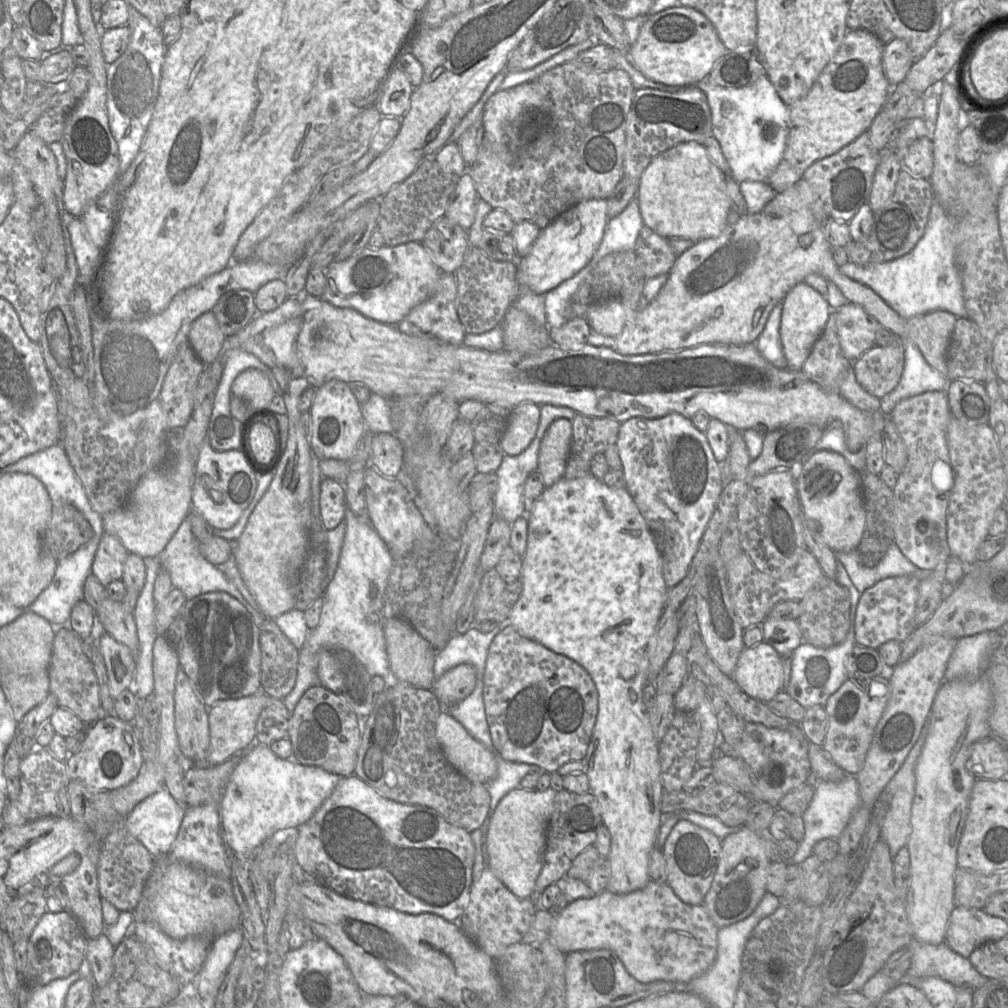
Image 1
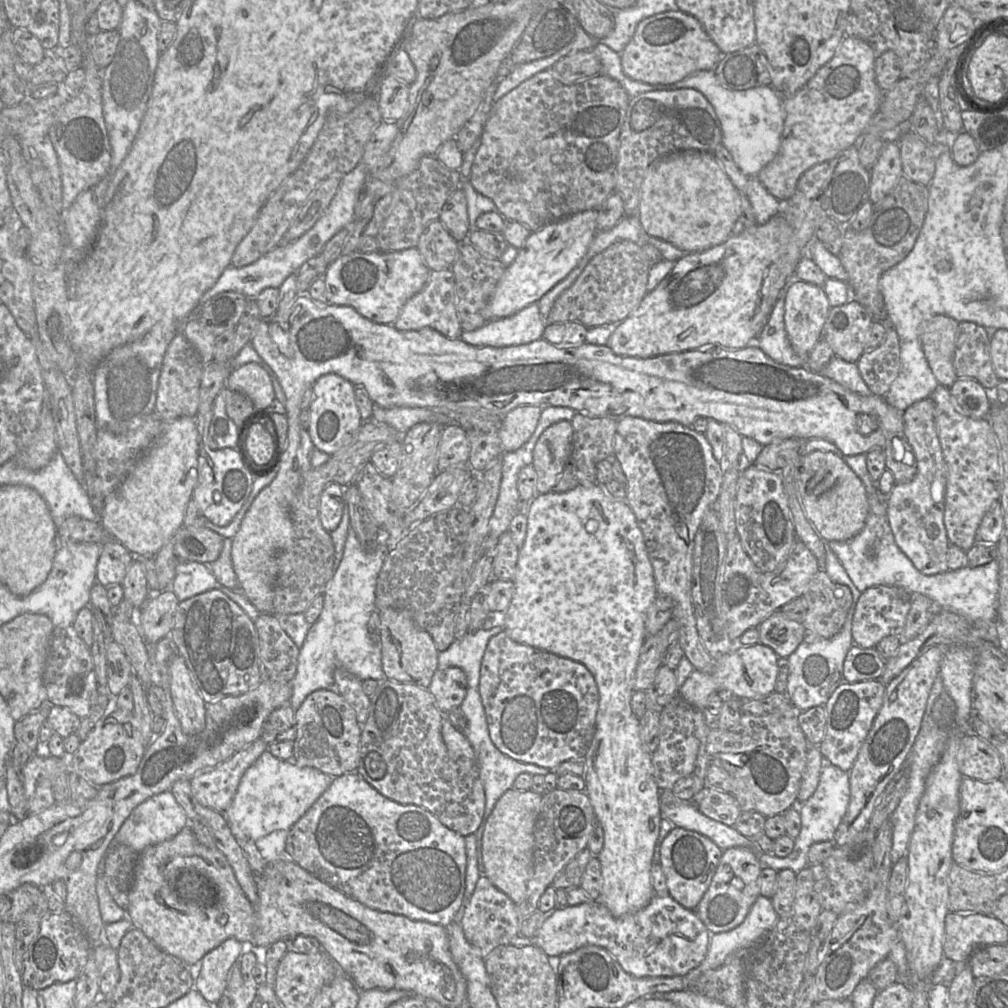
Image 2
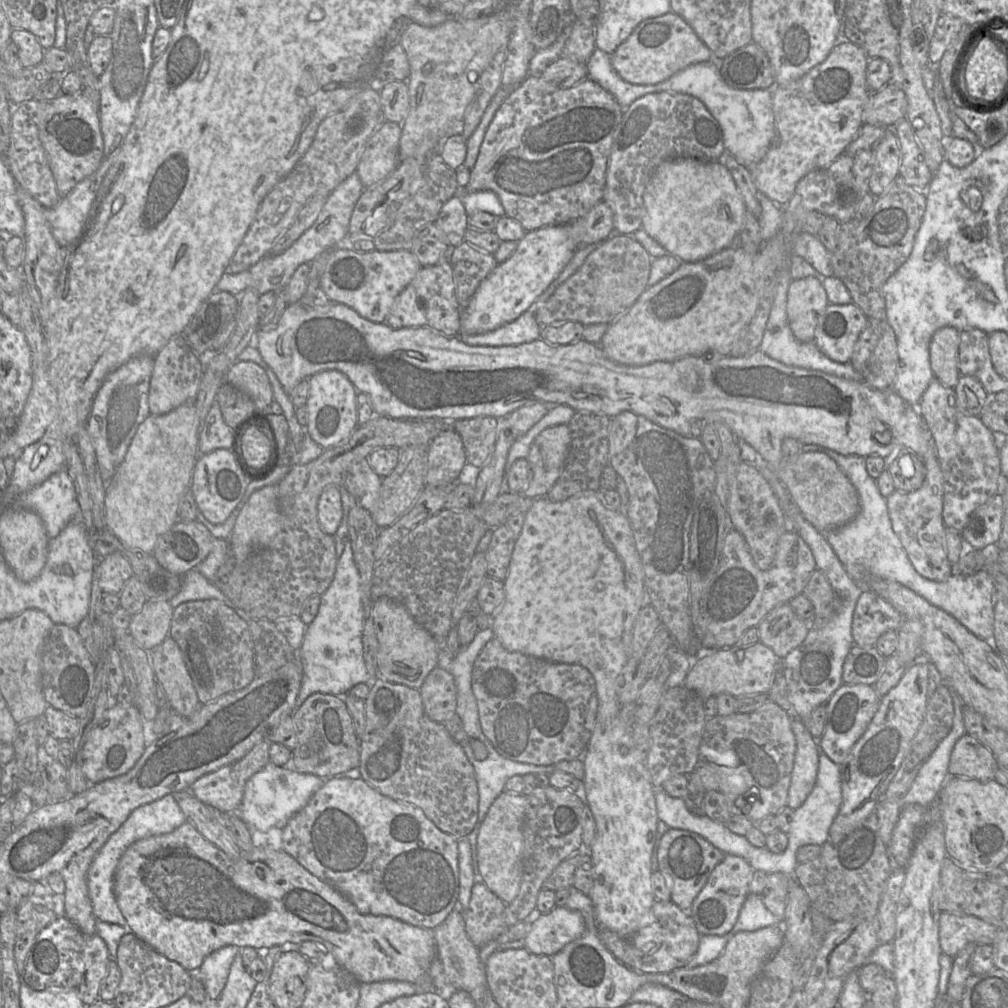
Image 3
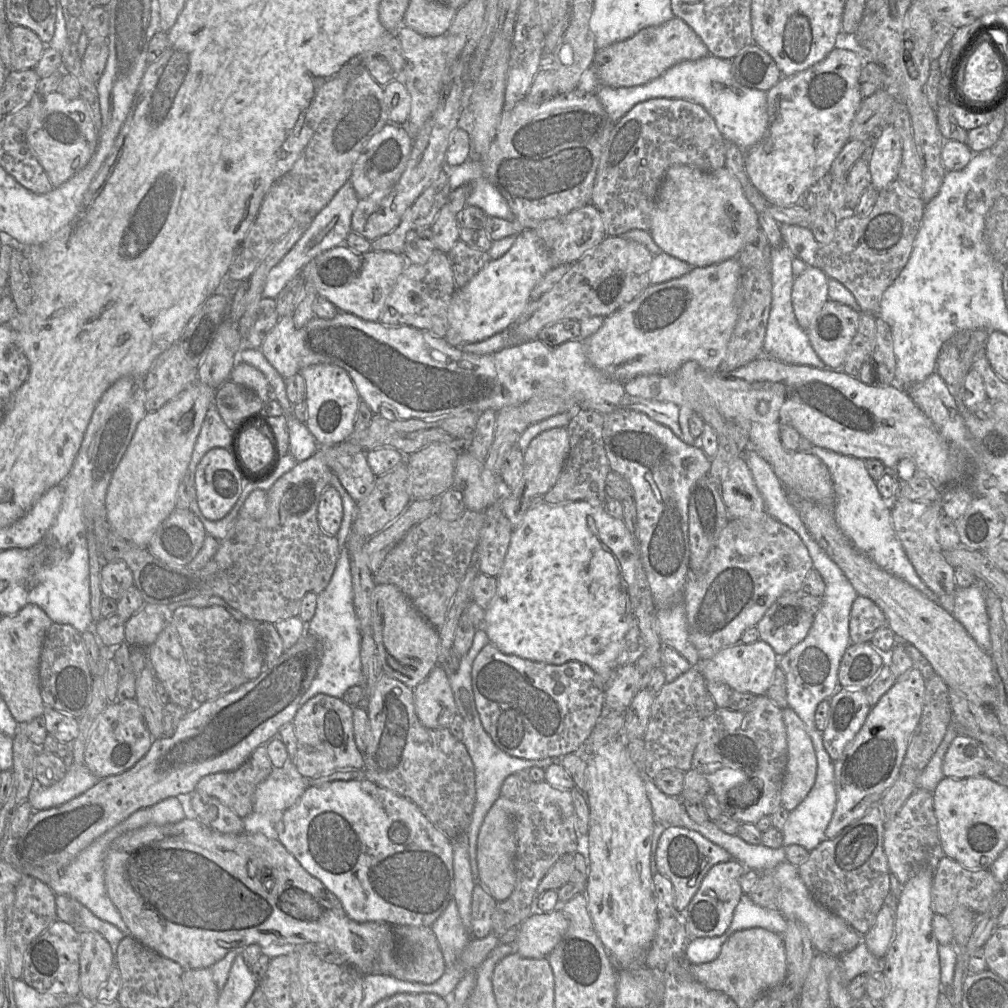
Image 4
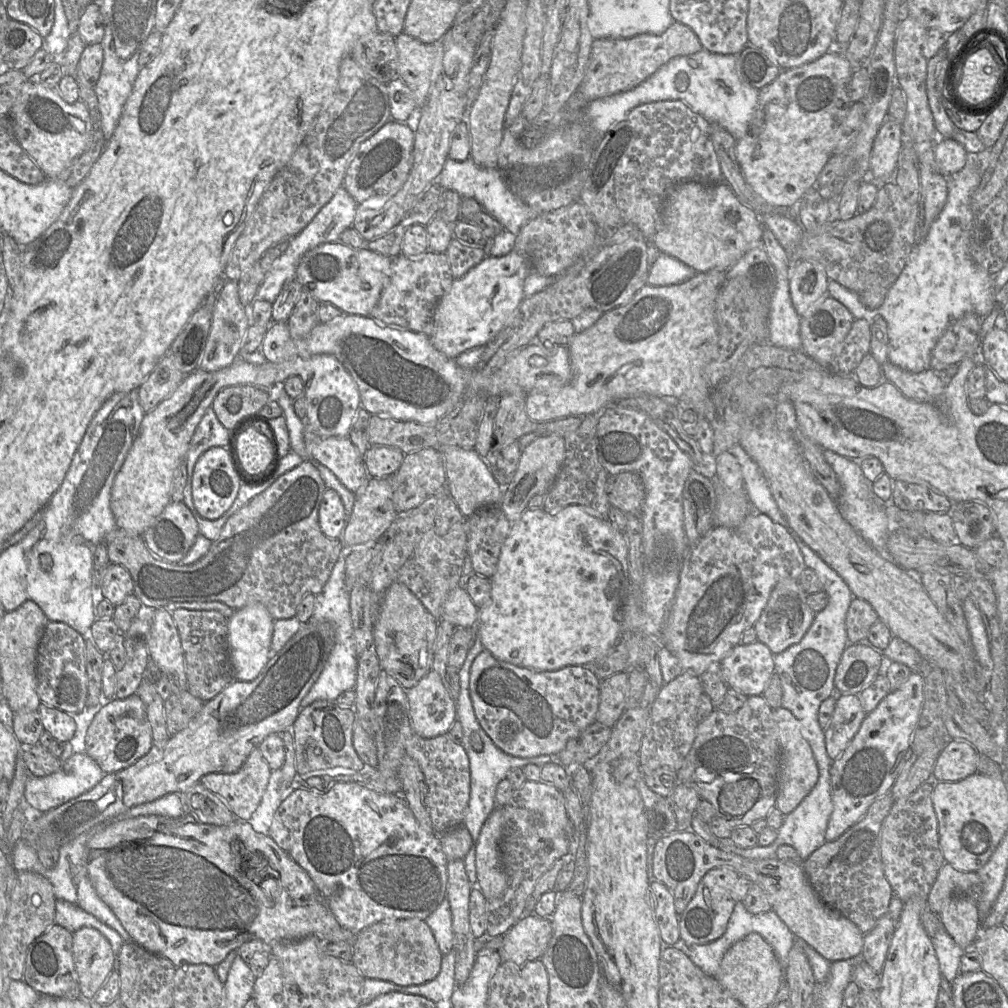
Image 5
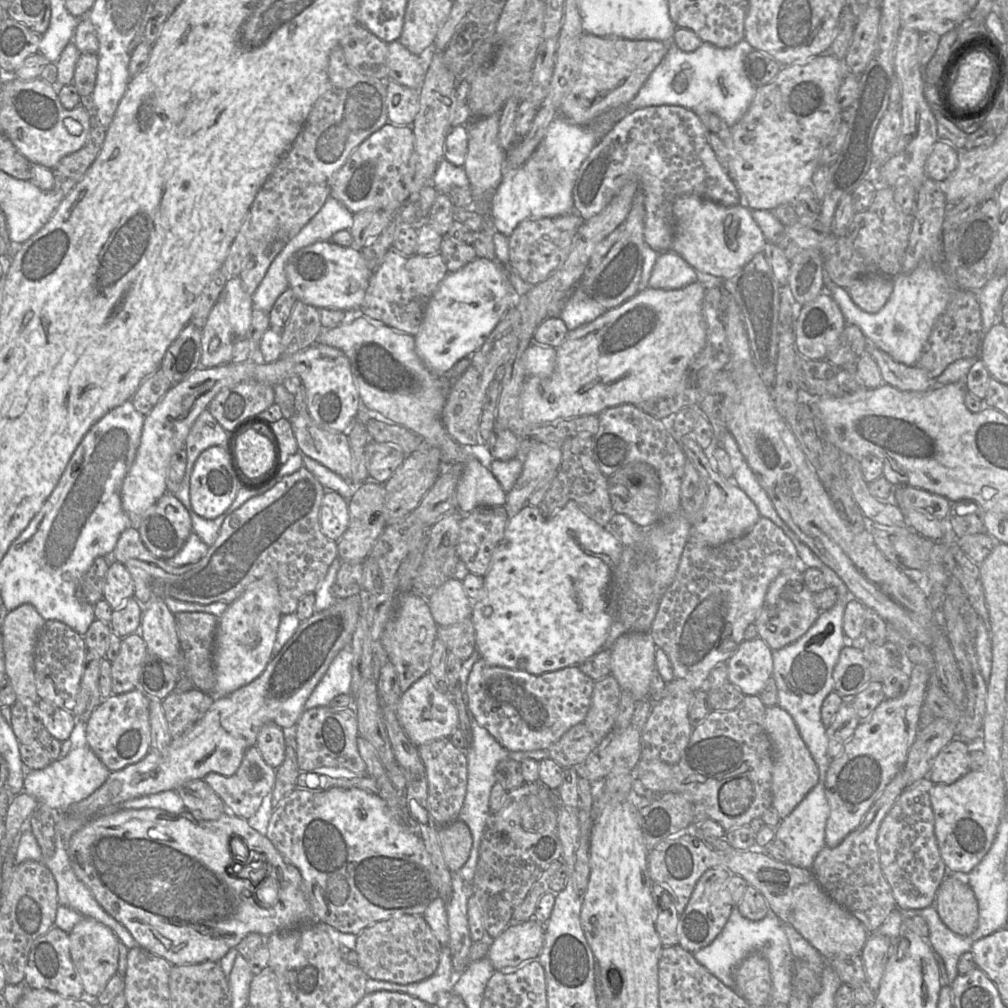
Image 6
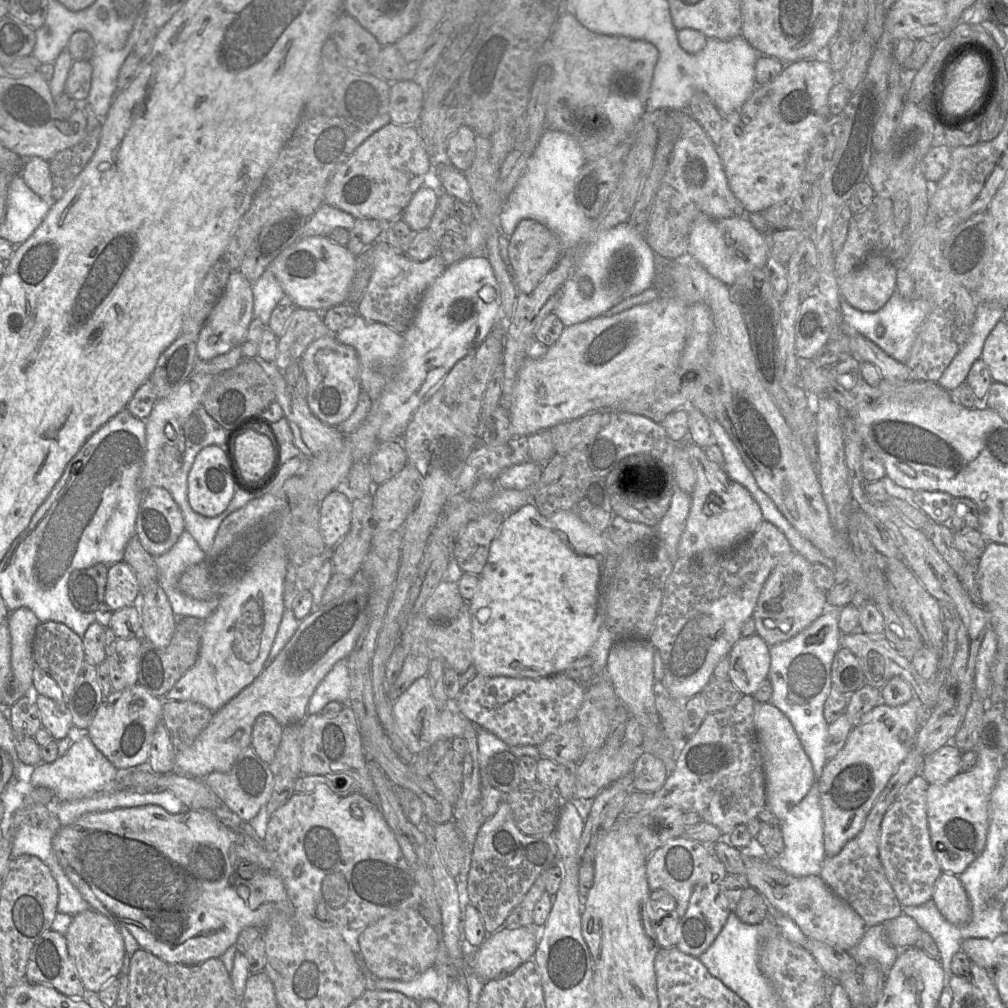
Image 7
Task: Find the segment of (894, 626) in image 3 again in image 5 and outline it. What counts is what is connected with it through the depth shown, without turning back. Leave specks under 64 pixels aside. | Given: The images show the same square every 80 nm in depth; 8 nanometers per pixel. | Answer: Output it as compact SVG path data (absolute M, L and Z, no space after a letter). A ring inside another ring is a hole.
M853 597L846 614L846 633L850 643L867 638L869 629L879 619L874 608L865 600Z

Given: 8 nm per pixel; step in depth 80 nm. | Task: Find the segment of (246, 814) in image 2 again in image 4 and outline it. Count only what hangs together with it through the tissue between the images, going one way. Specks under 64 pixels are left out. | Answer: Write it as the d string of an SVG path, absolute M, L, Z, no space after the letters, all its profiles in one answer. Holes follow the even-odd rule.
M293 762L285 764L281 769L273 769L254 792L253 812L276 824L308 786L308 780L297 772Z

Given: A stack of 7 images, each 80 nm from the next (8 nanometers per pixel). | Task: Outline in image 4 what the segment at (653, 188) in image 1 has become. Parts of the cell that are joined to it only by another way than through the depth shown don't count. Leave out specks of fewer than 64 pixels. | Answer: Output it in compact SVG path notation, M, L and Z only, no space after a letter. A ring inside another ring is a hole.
M675 165L667 170L660 186L649 233L662 252L701 268L737 258L747 237L759 227L758 213L725 166L704 172Z

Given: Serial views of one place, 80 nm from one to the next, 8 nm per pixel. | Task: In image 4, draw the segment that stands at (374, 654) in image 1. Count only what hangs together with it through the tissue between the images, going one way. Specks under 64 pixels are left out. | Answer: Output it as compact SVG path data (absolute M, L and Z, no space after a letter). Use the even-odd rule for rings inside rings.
M347 547L340 551L335 570L326 588L317 594L314 616L306 623L306 632L318 637L323 646L322 657L309 688L302 695L298 708L317 694L341 698L352 686L360 684L360 645L362 633L353 605L350 556Z

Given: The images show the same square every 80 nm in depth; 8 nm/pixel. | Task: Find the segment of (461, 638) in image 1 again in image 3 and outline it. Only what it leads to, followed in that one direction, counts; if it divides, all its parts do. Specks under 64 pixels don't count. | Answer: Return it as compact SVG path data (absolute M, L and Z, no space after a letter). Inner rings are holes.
M492 628L478 630L473 641L467 646L461 646L456 656L451 656L446 651L439 653L438 666L453 676L457 694L465 694L466 701L471 696L474 662L494 635Z

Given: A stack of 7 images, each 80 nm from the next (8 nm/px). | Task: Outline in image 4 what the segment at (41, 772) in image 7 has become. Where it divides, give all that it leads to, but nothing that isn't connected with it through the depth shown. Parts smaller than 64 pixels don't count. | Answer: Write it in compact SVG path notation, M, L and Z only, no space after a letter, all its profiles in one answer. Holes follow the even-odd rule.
M72 764L68 767L65 776L50 787L42 786L34 778L27 801L35 811L57 807L81 795L93 787L98 780L84 764Z

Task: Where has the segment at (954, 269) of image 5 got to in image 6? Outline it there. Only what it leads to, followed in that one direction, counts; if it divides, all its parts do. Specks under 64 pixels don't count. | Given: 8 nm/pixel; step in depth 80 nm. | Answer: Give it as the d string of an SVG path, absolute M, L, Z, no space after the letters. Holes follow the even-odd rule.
M920 265L908 274L900 273L894 279L894 287L884 307L876 313L867 313L851 299L848 290L832 283L827 291L836 301L847 322L858 326L868 342L881 349L896 362L916 366L924 344L938 317L946 309L951 297L947 278L931 265Z

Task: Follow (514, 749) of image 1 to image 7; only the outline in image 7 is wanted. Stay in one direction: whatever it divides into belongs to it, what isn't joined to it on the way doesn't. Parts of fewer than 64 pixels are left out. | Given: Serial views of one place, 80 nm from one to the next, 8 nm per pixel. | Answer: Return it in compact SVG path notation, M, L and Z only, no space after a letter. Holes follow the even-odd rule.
M477 673L460 690L456 701L451 703L460 715L477 728L487 730L508 745L539 746L561 725L576 719L586 687L565 673L541 678L484 676Z

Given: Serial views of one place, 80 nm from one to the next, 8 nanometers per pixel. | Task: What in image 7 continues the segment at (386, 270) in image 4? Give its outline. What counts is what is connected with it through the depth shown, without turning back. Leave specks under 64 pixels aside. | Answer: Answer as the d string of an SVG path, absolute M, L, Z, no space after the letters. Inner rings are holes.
M309 236L281 251L267 268L297 307L324 312L346 302L355 274L355 263L356 256L346 246L336 244L326 236Z

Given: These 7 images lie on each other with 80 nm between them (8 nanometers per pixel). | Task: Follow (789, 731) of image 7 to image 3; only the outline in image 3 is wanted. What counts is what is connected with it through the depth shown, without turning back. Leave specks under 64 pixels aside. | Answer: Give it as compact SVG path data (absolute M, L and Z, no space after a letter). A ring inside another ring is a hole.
M791 715L791 729L796 740L796 752L787 806L797 809L815 785L819 767L819 747L817 740L797 716Z

